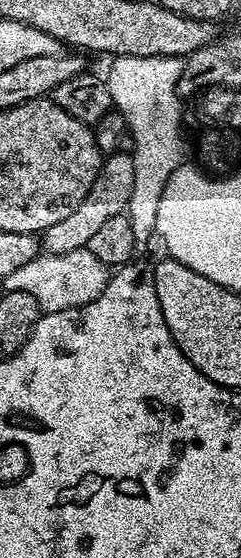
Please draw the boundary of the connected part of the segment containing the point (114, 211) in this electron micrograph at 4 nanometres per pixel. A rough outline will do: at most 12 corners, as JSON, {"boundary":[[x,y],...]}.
{"boundary":[[111,153],[72,215],[40,235],[43,254],[85,249],[126,213],[136,167]]}

